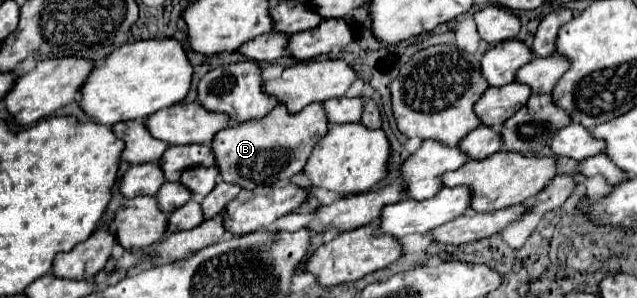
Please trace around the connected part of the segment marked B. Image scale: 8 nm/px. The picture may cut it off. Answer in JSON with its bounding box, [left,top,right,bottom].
[211,103,327,189]

